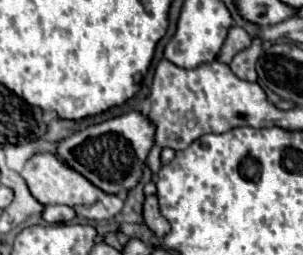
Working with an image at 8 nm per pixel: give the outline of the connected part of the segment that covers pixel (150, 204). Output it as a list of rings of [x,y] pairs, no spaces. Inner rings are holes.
[[[146,196],[146,200],[144,200],[144,222],[158,238],[164,238],[170,232],[170,224],[166,222],[166,218],[158,210],[156,196]]]

